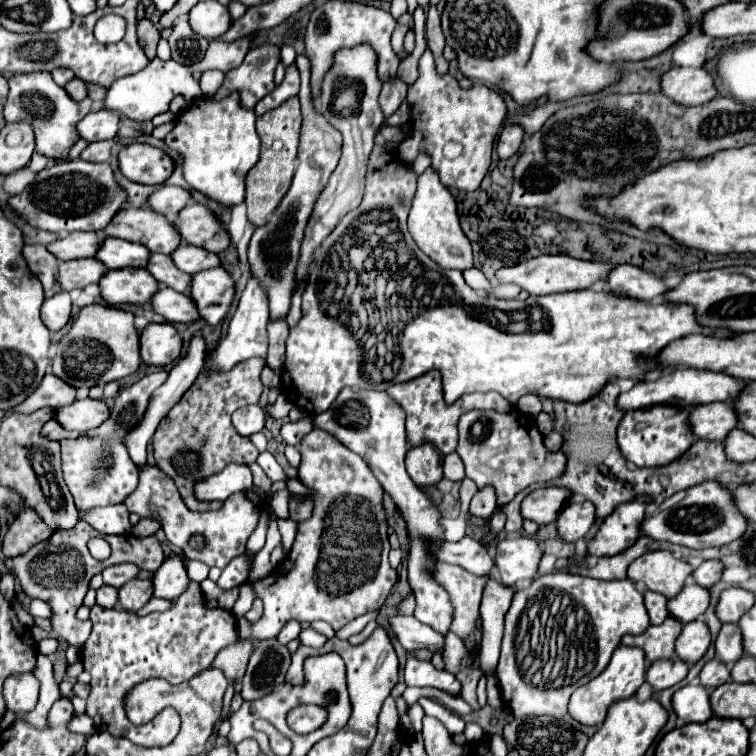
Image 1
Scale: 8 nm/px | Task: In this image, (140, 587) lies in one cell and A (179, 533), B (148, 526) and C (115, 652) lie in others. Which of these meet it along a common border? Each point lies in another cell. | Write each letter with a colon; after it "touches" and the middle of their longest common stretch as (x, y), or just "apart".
A: apart
B: apart
C: touches (126, 609)

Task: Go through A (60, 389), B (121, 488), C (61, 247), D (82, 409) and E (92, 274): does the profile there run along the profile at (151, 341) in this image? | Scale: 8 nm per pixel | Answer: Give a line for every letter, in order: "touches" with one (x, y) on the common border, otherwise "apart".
A: apart
B: touches (161, 367)
C: apart
D: apart
E: apart

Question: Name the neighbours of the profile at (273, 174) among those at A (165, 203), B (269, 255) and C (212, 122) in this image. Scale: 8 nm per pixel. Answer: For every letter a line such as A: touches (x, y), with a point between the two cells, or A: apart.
A: apart
B: touches (295, 165)
C: touches (256, 160)

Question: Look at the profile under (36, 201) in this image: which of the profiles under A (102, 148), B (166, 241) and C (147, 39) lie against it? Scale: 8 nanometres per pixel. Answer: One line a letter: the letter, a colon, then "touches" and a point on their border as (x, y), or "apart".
A: touches (93, 161)
B: touches (113, 217)
C: apart

